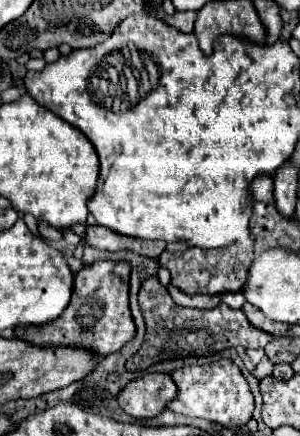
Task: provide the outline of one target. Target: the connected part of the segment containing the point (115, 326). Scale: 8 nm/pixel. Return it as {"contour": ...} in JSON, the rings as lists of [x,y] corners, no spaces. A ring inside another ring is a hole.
{"contour":[[[95,262],[75,274],[73,296],[65,312],[45,326],[23,326],[19,338],[33,346],[77,346],[87,348],[105,358],[121,350],[135,336],[135,322],[129,310],[129,264],[127,262]]]}

